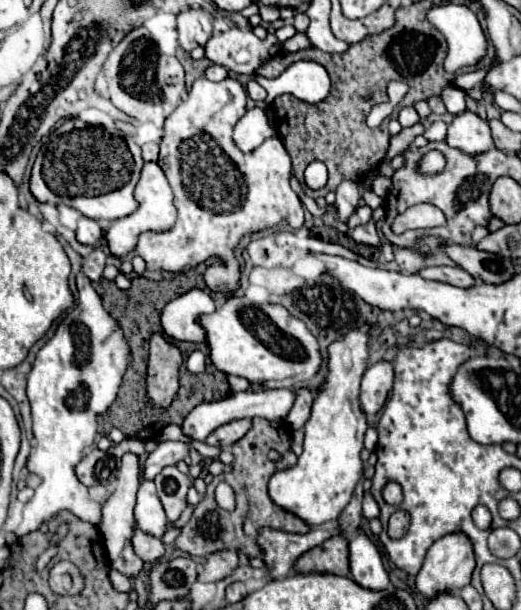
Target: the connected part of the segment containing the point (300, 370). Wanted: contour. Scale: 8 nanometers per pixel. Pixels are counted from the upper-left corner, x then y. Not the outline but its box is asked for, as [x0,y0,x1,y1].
[200,294,322,388]

